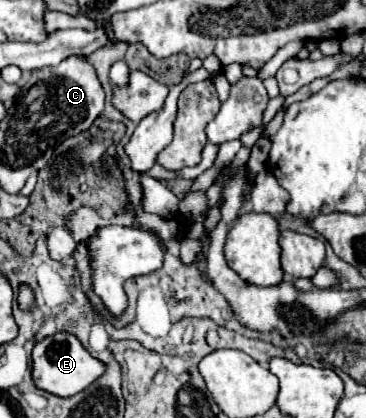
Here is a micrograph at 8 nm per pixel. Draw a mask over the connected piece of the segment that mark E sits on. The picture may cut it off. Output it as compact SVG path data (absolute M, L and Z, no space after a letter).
M55 333L35 343L33 347L33 381L39 389L49 391L59 397L69 397L85 387L89 387L95 379L105 373L105 363L93 357L81 341L71 333Z

